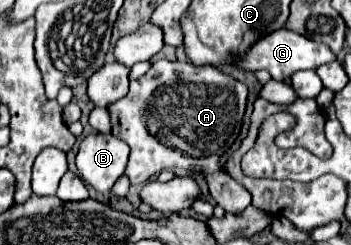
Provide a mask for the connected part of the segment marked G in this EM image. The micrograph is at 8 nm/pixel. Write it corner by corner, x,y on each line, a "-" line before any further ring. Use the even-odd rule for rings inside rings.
279,29
277,33
271,33
269,37
263,37
261,41
257,41
257,45
253,45
253,49
249,49
247,61
245,61
245,57
239,61
239,67
249,69
249,71
265,69
271,73
271,77
275,81
283,81
285,77
291,77
295,71
317,69
333,59
335,59
335,53
325,43
315,43
313,39
307,39
295,31

